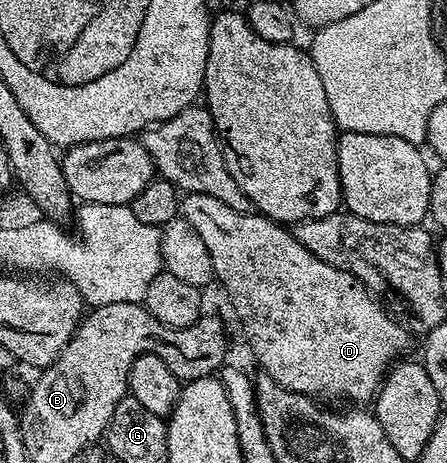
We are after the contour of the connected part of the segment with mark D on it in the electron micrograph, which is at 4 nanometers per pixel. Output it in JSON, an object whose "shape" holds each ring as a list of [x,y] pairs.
{"shape":[[[187,193],[180,201],[180,216],[186,222],[190,222],[194,230],[198,230],[198,238],[202,238],[206,250],[210,250],[210,262],[215,279],[224,283],[224,288],[228,291],[228,300],[232,303],[237,318],[240,319],[240,328],[244,331],[244,336],[248,339],[248,344],[252,347],[257,362],[264,367],[261,368],[263,375],[274,378],[274,382],[278,382],[278,386],[282,386],[287,392],[302,392],[313,398],[329,396],[332,400],[352,400],[348,402],[364,402],[360,400],[371,401],[373,399],[374,394],[380,391],[388,369],[405,355],[403,352],[408,348],[410,333],[395,315],[389,312],[388,316],[387,310],[374,297],[368,296],[369,289],[364,283],[351,276],[346,270],[338,266],[330,266],[330,262],[322,262],[322,258],[306,250],[306,246],[302,246],[302,242],[298,242],[298,238],[294,238],[285,225],[278,224],[275,220],[270,220],[267,216],[259,215],[255,211],[230,210],[230,206],[218,202],[218,198],[210,198],[210,194]]]}

